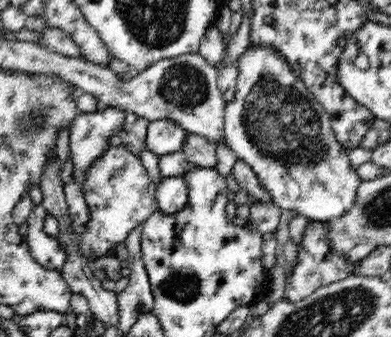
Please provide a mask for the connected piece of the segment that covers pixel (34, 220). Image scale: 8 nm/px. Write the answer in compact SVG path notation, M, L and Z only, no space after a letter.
M40 204L34 205L26 221L25 242L32 258L44 268L58 270L64 266L67 254L57 236L42 231L47 210Z

